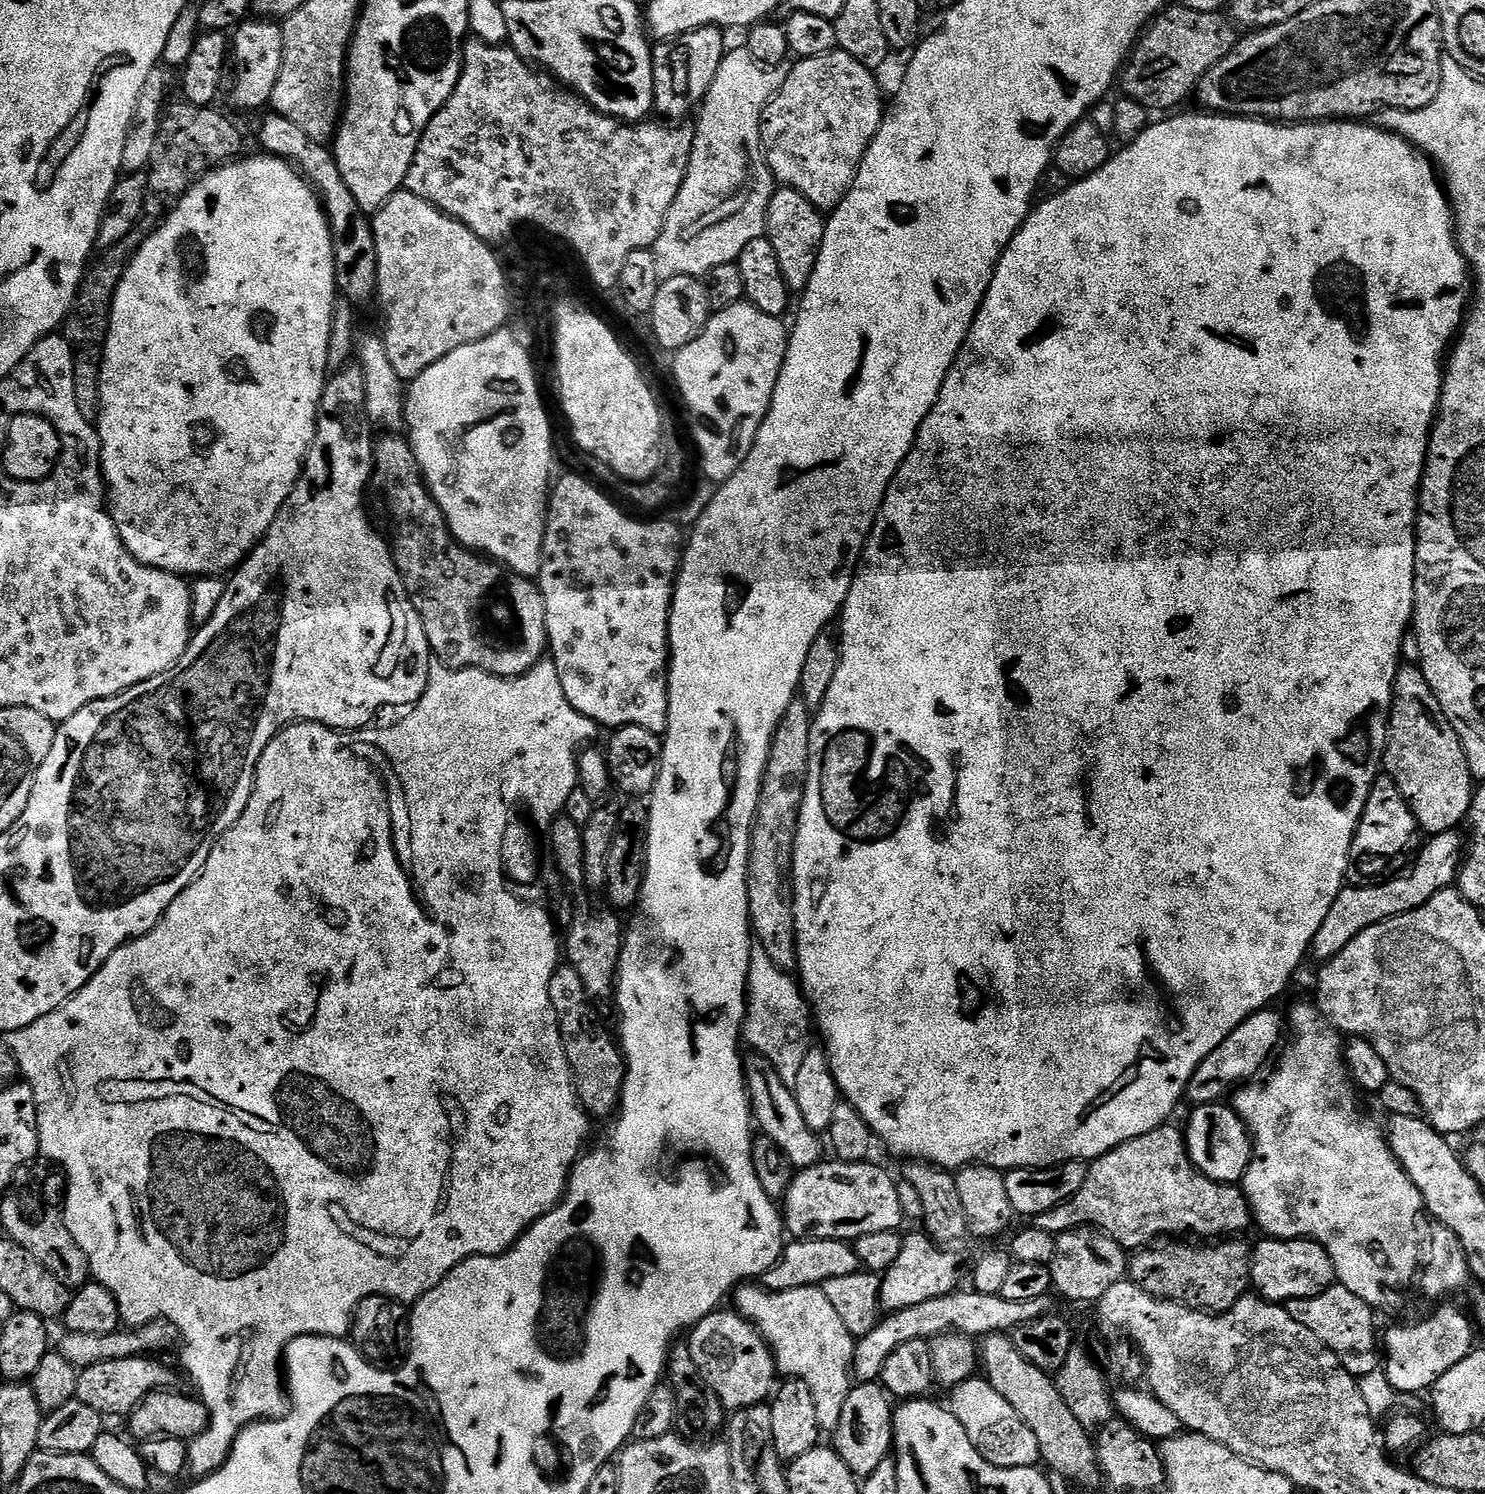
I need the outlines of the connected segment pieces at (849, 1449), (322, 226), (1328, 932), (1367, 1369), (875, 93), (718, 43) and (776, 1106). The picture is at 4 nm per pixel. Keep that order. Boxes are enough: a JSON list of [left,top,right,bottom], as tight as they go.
[[830,1382,894,1478],[95,154,338,578],[1311,830,1466,962],[1286,1286,1382,1378],[760,50,886,210],[653,27,726,121],[744,1054,826,1169]]

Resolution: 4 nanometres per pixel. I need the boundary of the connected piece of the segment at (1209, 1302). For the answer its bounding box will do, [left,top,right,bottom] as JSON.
[1131,1239,1252,1312]

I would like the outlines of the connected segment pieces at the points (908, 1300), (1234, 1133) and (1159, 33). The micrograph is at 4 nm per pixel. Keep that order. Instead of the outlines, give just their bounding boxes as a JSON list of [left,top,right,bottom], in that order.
[[880,1230,961,1313],[1183,1102,1252,1185],[1123,6,1238,110]]

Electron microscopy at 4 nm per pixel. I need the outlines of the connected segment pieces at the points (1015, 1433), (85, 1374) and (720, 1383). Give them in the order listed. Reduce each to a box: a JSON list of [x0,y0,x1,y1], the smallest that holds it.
[[949,1376,1041,1469],[76,1355,176,1418],[686,1310,778,1409]]

